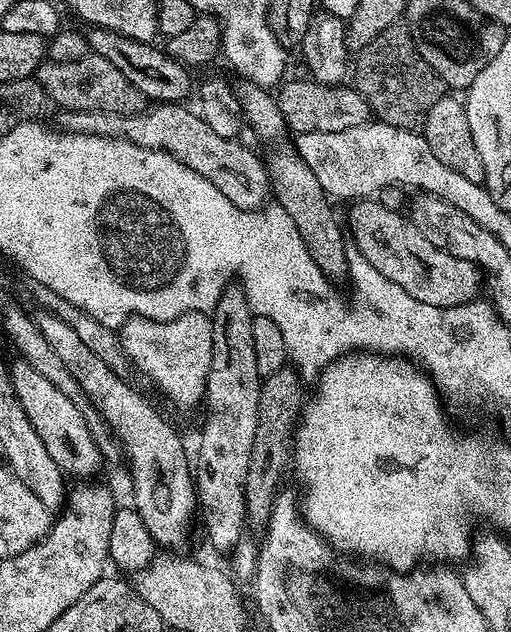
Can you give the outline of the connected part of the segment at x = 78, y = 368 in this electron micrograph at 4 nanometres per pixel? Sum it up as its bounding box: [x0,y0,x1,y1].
[39,313,198,548]

